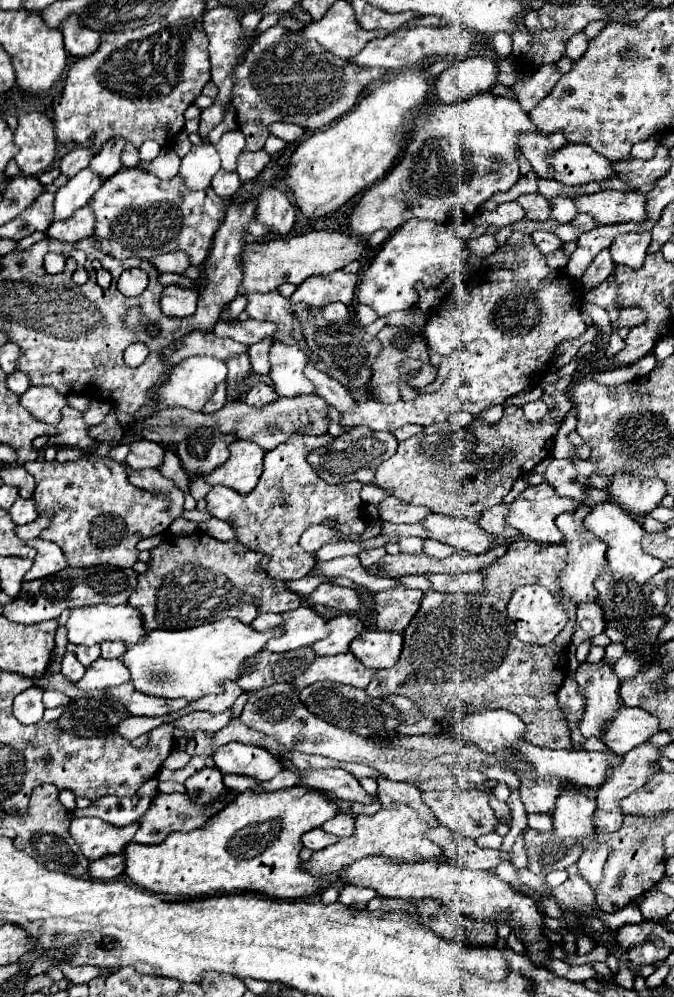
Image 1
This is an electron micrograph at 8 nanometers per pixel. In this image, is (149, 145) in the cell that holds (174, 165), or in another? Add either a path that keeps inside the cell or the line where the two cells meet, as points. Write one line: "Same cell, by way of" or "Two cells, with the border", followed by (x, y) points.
Two cells, with the border (139, 159), (142, 159), (143, 161), (145, 161), (145, 163), (153, 162), (156, 159), (156, 156), (158, 156), (158, 154), (160, 153), (161, 147)

